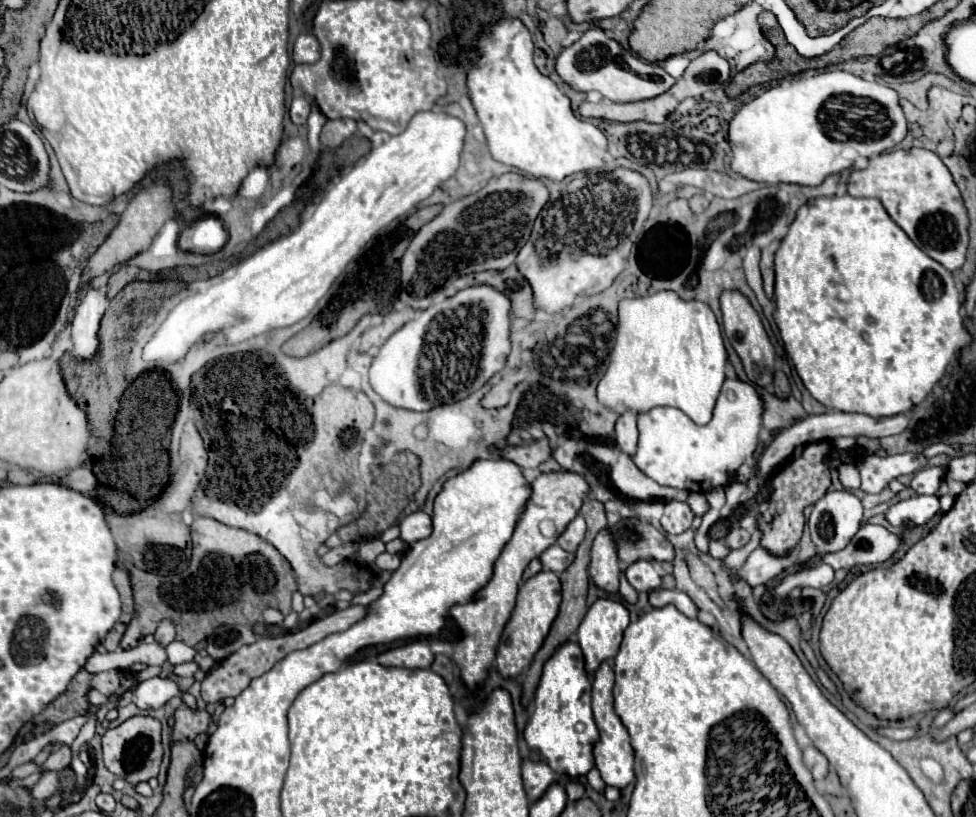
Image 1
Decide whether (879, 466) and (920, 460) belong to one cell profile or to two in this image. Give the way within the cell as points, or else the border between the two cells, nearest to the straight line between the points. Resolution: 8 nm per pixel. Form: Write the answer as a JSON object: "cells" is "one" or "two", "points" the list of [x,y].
{"cells":"one","points":[[889,464],[903,464]]}

